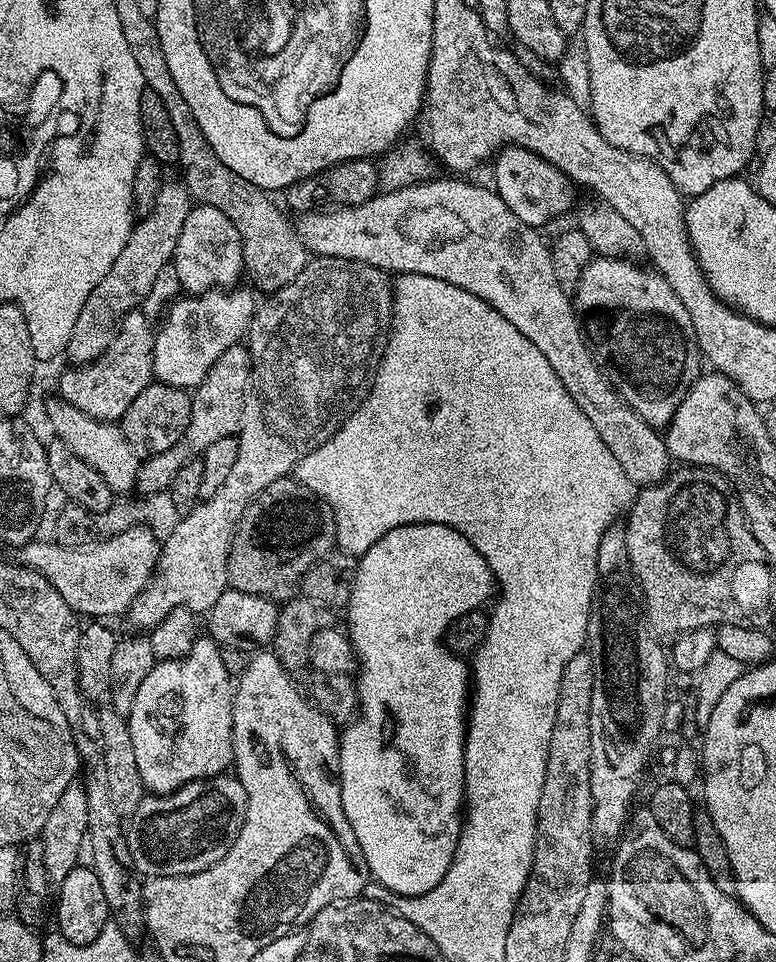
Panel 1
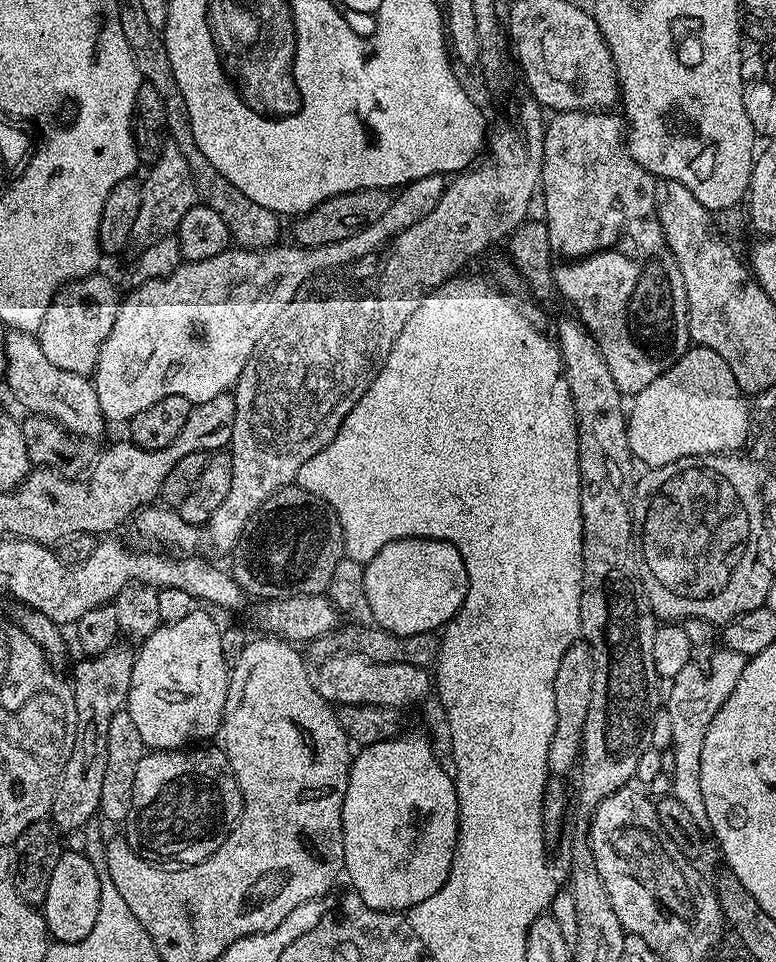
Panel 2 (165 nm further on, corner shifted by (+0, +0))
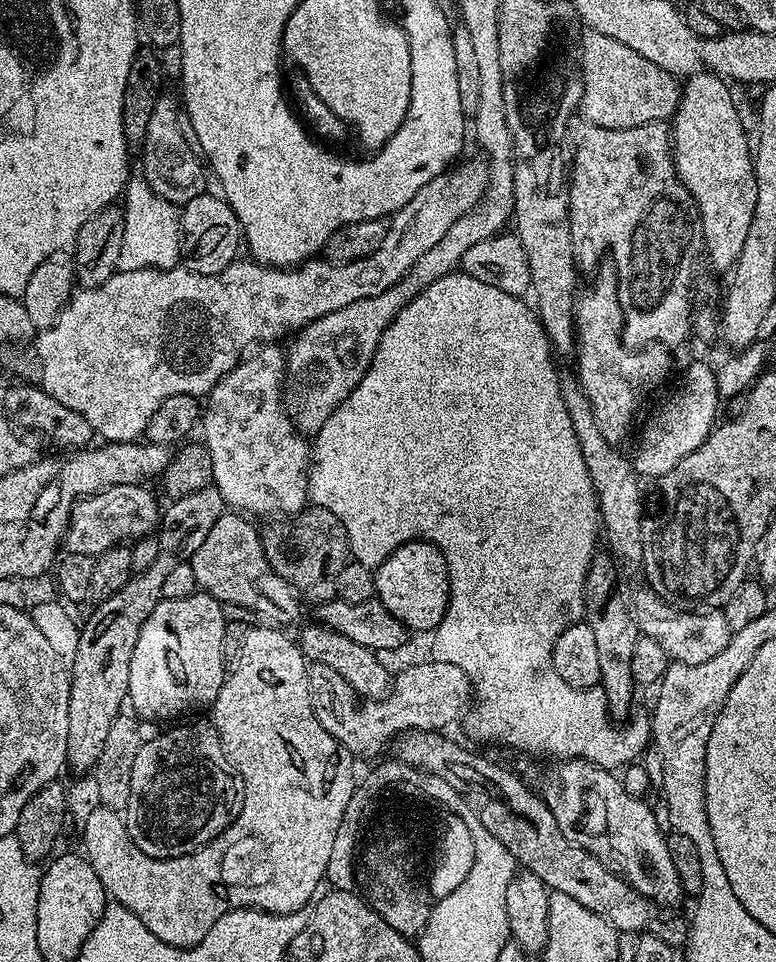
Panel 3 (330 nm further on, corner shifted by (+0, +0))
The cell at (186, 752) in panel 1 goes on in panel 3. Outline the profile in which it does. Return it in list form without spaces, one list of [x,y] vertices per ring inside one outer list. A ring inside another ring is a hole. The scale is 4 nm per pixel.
[[[203,590],[186,598],[162,598],[154,606],[154,614],[146,618],[130,658],[126,700],[141,721],[155,716],[176,716],[216,701],[226,675],[224,612],[225,605]]]

